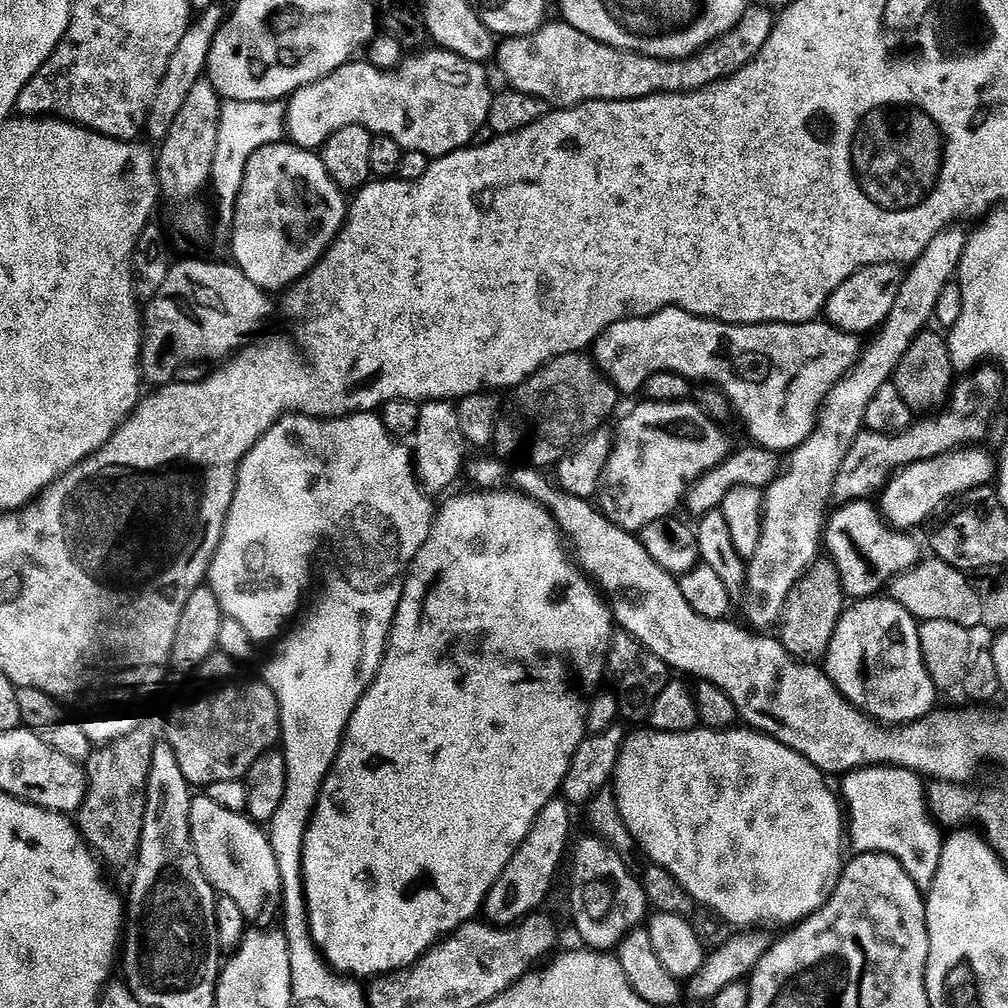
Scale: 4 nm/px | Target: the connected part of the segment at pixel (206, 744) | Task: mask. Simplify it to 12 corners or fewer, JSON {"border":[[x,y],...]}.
{"border":[[213,654],[166,720],[186,782],[244,780],[280,703]]}

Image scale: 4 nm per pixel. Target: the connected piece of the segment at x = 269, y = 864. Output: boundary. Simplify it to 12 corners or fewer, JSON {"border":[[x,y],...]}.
{"border":[[193,795],[202,874],[245,921],[277,915],[278,862],[251,816]]}

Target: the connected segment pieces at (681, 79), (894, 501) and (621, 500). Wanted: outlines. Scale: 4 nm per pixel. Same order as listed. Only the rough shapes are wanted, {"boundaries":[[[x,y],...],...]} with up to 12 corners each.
{"boundaries":[[[773,9],[684,60],[655,60],[546,22],[494,64],[557,109],[697,92],[766,46]],[[980,446],[901,468],[879,497],[884,519],[916,530],[949,500],[991,485]],[[695,402],[620,424],[598,504],[638,534],[730,455]]]}

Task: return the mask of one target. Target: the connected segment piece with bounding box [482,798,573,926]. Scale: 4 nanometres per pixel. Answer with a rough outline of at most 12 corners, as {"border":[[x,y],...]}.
{"border":[[551,800],[484,900],[515,926],[548,896],[572,836],[567,800]]}

